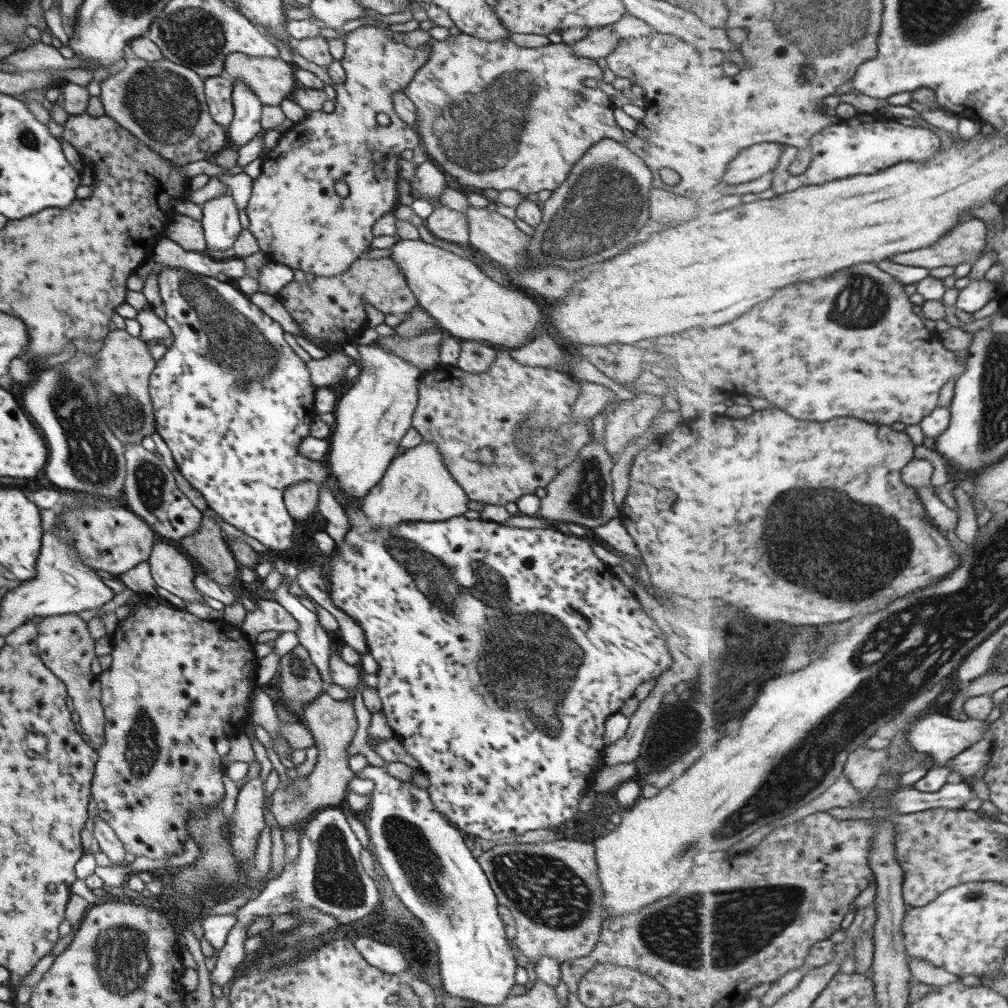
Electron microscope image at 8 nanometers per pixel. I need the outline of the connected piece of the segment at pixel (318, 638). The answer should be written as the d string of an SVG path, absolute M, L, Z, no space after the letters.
M286 580L282 581L273 595L276 602L288 610L290 614L293 614L299 622L300 628L296 634L300 644L308 649L312 663L318 668L325 686L332 685L332 678L330 678L330 672L328 672L328 661L330 661L330 655L332 655L330 649L332 642L328 632L321 628L318 615L304 607L299 599L290 595L288 581L286 582Z

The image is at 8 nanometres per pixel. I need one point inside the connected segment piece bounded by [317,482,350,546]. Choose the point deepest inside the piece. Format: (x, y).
(337, 524)

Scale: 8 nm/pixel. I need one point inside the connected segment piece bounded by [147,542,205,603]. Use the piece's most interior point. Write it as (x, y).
(171, 568)

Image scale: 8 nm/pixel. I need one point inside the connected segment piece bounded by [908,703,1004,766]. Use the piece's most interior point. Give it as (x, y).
(944, 737)

